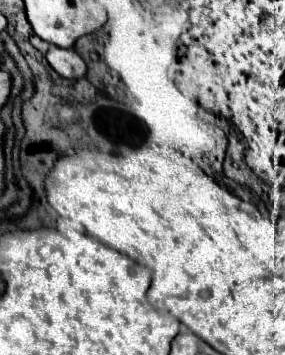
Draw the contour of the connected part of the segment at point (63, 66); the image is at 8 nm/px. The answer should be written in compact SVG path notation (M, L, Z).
M50 46L46 60L64 78L84 78L86 76L86 64L74 50Z

